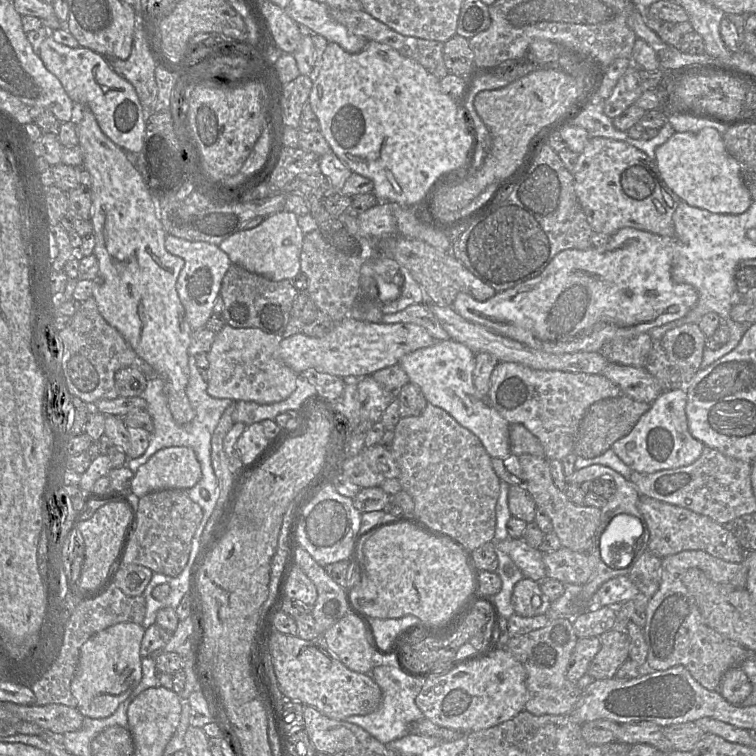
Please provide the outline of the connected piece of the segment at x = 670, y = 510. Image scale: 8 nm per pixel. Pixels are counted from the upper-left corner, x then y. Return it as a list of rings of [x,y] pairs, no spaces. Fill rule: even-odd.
[[[645,495],[639,496],[638,510],[648,530],[646,550],[661,559],[684,550],[701,550],[730,563],[744,560],[745,551],[734,535],[707,516]]]

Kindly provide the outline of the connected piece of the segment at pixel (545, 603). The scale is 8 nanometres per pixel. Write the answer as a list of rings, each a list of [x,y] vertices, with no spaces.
[[[524,577],[515,584],[512,592],[511,601],[514,608],[514,612],[522,617],[548,615],[551,604],[549,598],[542,593],[539,582],[526,577]]]

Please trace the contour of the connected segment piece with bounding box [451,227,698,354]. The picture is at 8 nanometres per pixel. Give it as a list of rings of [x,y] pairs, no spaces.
[[[625,227],[613,234],[605,246],[589,248],[586,250],[568,249],[559,252],[537,277],[516,285],[508,290],[498,292],[486,301],[477,301],[467,293],[457,294],[451,307],[464,319],[480,324],[493,332],[507,338],[518,341],[530,348],[552,353],[565,354],[574,352],[600,352],[602,346],[614,339],[631,339],[642,333],[648,333],[654,328],[660,327],[672,321],[684,317],[697,303],[698,293],[689,284],[679,284],[672,280],[671,266],[674,256],[674,237],[660,236],[647,231]]]

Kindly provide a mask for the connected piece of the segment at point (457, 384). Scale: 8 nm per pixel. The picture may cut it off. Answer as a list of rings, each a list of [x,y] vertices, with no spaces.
[[[449,339],[406,354],[398,364],[408,375],[409,382],[419,387],[427,403],[443,409],[476,435],[491,458],[505,459],[511,454],[510,423],[486,399],[478,396],[473,383],[475,355],[466,345]]]

